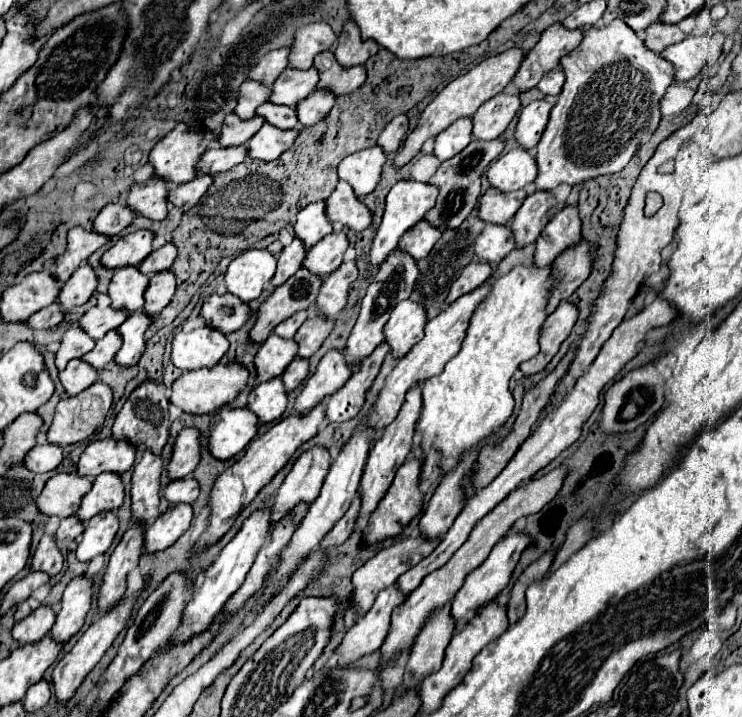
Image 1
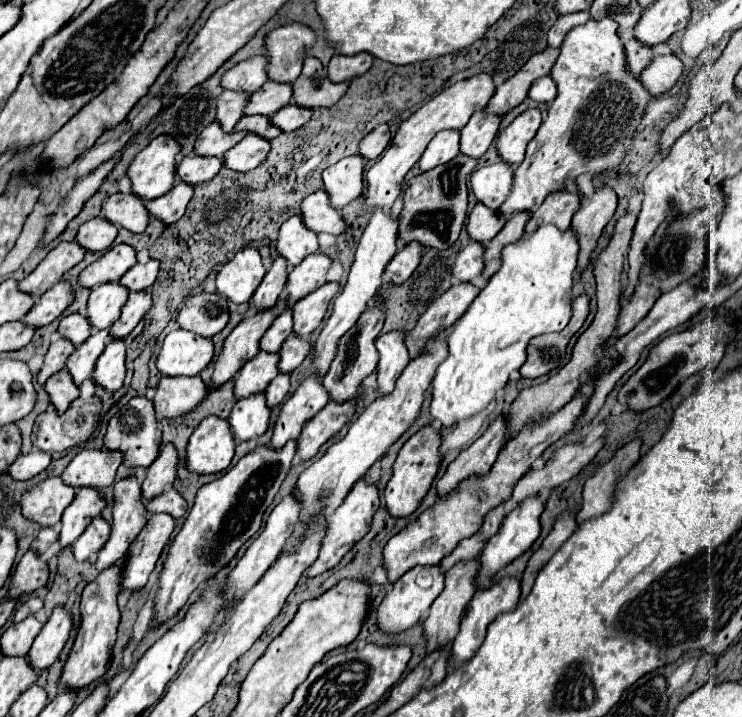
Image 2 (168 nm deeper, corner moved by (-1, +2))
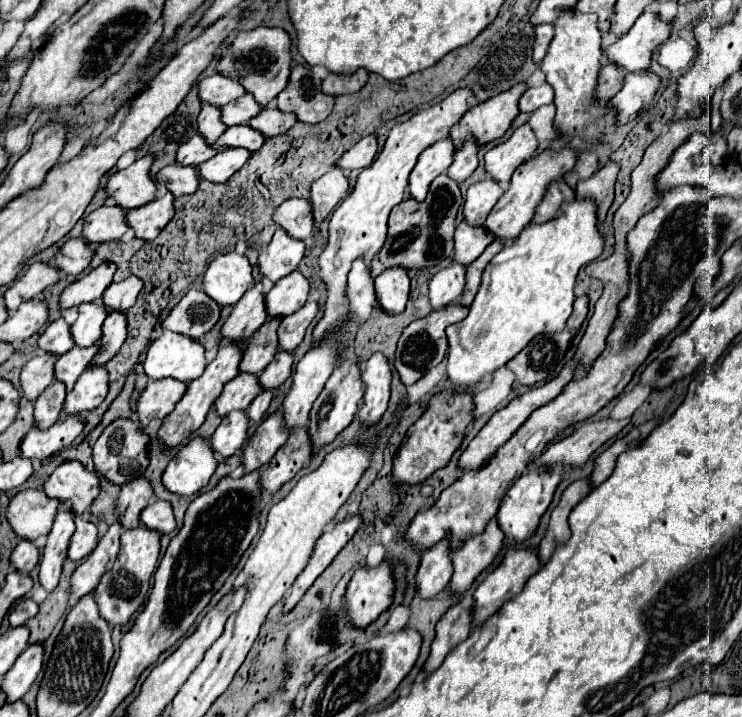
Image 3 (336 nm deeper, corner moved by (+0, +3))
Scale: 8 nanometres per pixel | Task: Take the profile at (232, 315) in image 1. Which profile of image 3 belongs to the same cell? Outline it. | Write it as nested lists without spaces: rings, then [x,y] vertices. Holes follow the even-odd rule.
[[[190,289],[170,311],[170,315],[162,321],[162,329],[170,329],[190,339],[198,339],[216,325],[218,317],[218,303],[210,299],[204,291]]]

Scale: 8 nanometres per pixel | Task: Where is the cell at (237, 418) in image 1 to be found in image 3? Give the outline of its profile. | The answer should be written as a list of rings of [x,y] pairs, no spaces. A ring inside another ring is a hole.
[[[196,437],[168,463],[162,473],[162,483],[170,493],[194,495],[208,485],[216,465],[218,463],[212,455],[212,447],[208,447],[208,441]]]

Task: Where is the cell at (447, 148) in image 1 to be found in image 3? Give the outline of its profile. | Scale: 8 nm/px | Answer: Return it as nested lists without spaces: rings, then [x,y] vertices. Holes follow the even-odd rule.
[[[442,139],[440,143],[434,143],[432,147],[424,149],[410,175],[412,199],[424,201],[426,193],[430,189],[430,183],[440,173],[444,173],[452,165],[452,161],[454,161],[454,151],[452,151],[452,143],[448,143],[448,139]]]

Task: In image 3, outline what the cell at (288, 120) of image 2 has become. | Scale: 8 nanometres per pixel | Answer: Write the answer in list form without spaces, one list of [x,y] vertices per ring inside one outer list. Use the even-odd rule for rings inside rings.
[[[272,107],[262,109],[256,117],[252,117],[248,121],[248,125],[252,129],[260,131],[264,137],[276,137],[276,135],[288,131],[294,123],[296,123],[296,117],[294,115],[282,113],[280,109],[272,109]]]

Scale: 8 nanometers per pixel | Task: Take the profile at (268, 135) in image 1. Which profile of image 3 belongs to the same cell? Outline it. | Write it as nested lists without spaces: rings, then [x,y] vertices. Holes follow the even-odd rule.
[[[224,149],[220,151],[216,157],[200,163],[198,169],[198,177],[210,183],[224,183],[228,181],[250,157],[250,151],[244,149]]]

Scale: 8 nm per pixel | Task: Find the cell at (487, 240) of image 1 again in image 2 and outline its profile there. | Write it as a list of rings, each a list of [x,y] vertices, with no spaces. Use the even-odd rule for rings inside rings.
[[[471,242],[457,256],[457,262],[453,266],[453,276],[459,282],[479,282],[483,270],[483,256],[485,256],[485,244]]]

